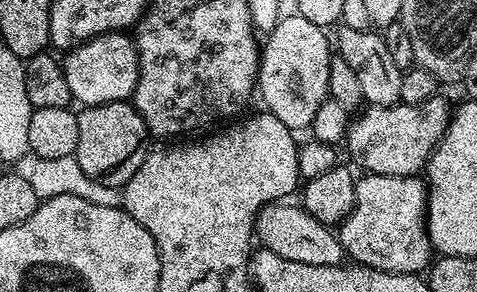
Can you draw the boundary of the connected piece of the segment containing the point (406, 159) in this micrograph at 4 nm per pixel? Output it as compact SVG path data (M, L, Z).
M438 96L410 106L369 106L350 121L347 135L349 154L361 162L362 171L383 176L417 176L445 134L451 119L451 106Z

